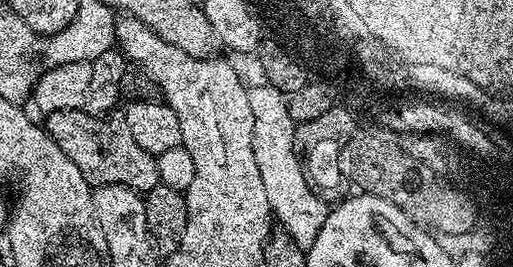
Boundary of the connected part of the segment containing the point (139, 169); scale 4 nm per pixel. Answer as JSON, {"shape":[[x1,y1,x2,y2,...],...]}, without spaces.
{"shape":[[79,109,48,113,45,120,45,129,57,140,61,152,81,168,91,187,127,186,130,190,146,192,160,185,156,155,138,146,122,117,88,114]]}

